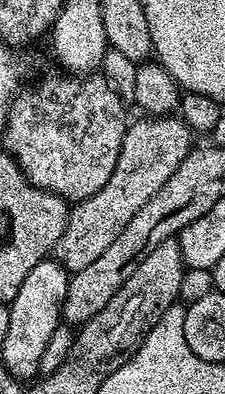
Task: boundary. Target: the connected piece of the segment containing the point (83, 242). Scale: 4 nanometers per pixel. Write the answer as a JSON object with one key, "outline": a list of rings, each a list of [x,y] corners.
{"outline":[[[142,115],[139,117],[139,121],[135,125],[133,122],[126,126],[124,143],[120,147],[120,155],[116,159],[116,167],[109,177],[108,183],[104,183],[104,187],[100,187],[100,191],[96,191],[96,195],[77,202],[71,208],[64,235],[60,235],[60,239],[54,245],[53,260],[61,263],[71,274],[88,267],[88,263],[93,263],[111,245],[112,239],[116,239],[116,235],[120,235],[120,231],[124,231],[124,227],[128,227],[128,223],[132,223],[132,215],[136,215],[136,211],[140,211],[140,207],[144,207],[144,203],[148,203],[148,199],[152,199],[152,195],[156,195],[156,191],[160,191],[160,187],[164,187],[164,183],[168,183],[168,179],[172,179],[176,167],[180,167],[182,160],[191,151],[192,131],[186,126],[186,122],[182,120],[181,116]]]}

